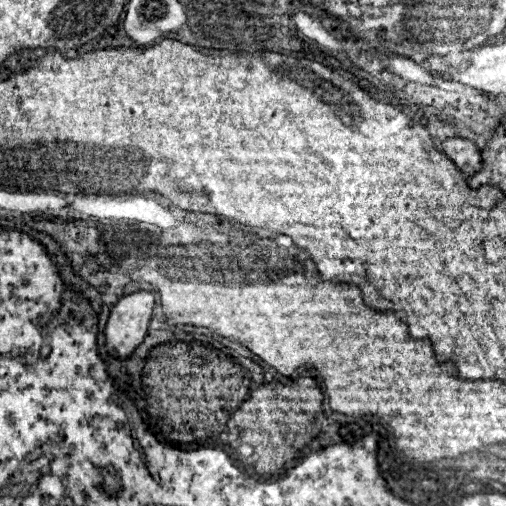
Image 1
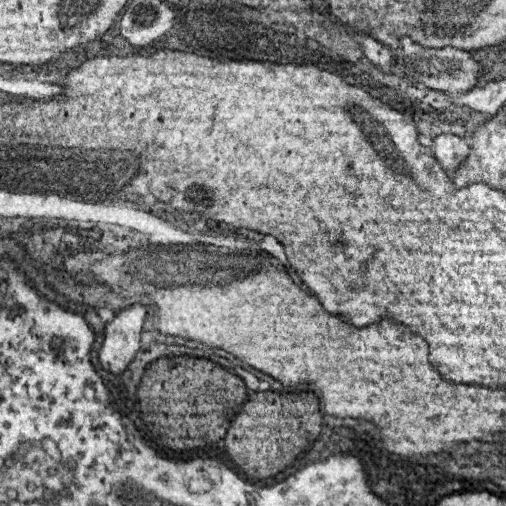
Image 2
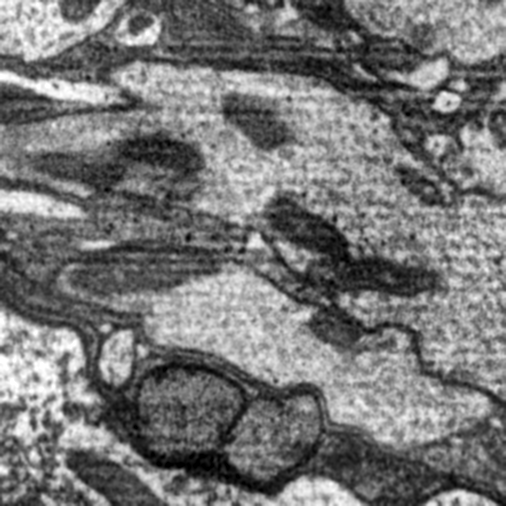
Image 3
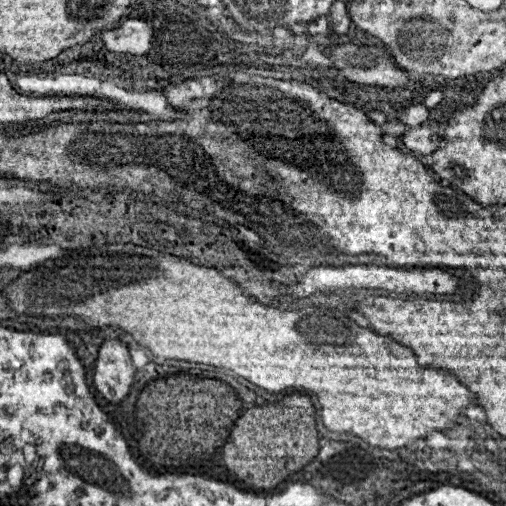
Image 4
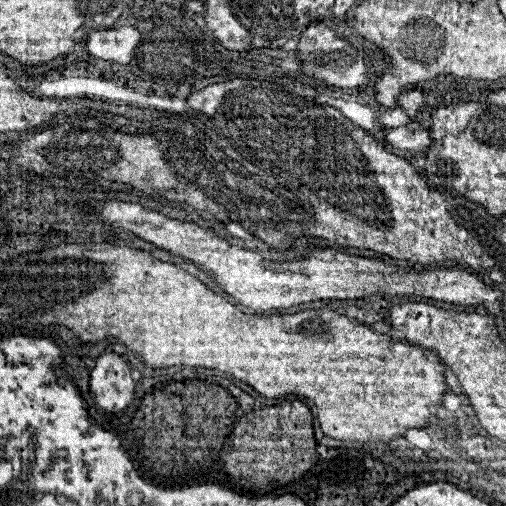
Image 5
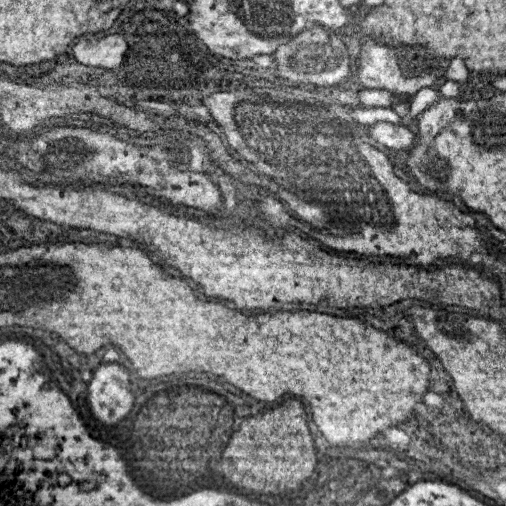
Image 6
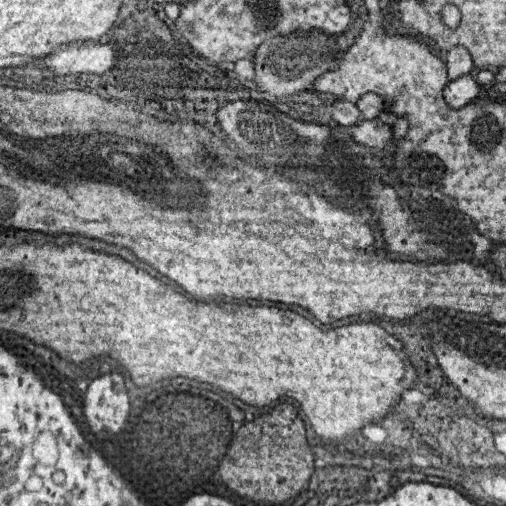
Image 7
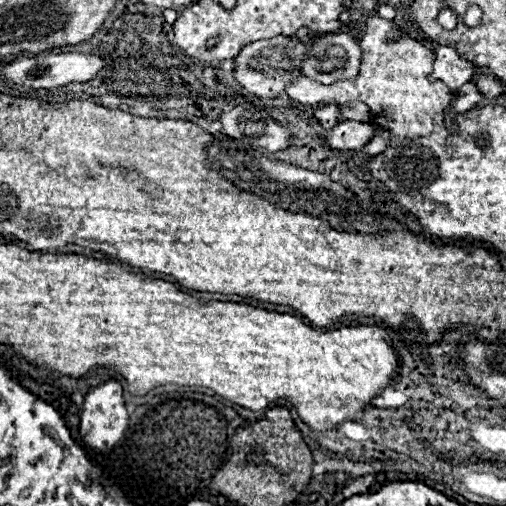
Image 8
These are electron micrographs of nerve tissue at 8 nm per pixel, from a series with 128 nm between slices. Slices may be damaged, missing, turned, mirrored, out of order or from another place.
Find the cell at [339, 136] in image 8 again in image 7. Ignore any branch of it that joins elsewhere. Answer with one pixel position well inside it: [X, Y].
[372, 133]

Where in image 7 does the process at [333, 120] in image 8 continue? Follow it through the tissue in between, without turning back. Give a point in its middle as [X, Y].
[347, 114]

